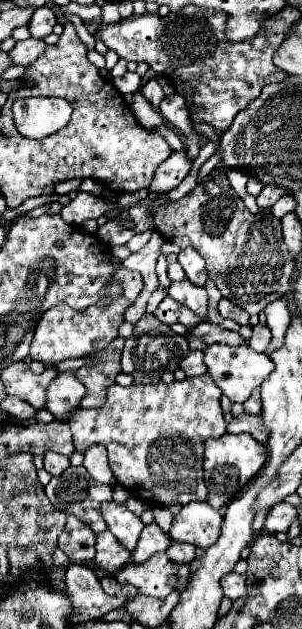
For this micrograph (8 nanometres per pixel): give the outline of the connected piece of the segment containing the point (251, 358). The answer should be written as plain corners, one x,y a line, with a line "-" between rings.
210,345
204,351
204,361
210,377
232,403
244,403
252,395
252,391
258,389
264,383
264,379
274,371
274,363
268,359
266,353
258,353
246,345
240,345
240,347

